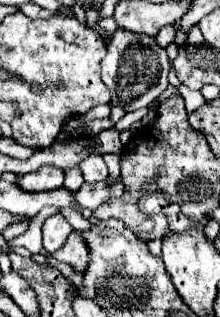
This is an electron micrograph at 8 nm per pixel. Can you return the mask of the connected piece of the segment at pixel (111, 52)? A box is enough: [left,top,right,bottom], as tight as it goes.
[102,30,170,112]

